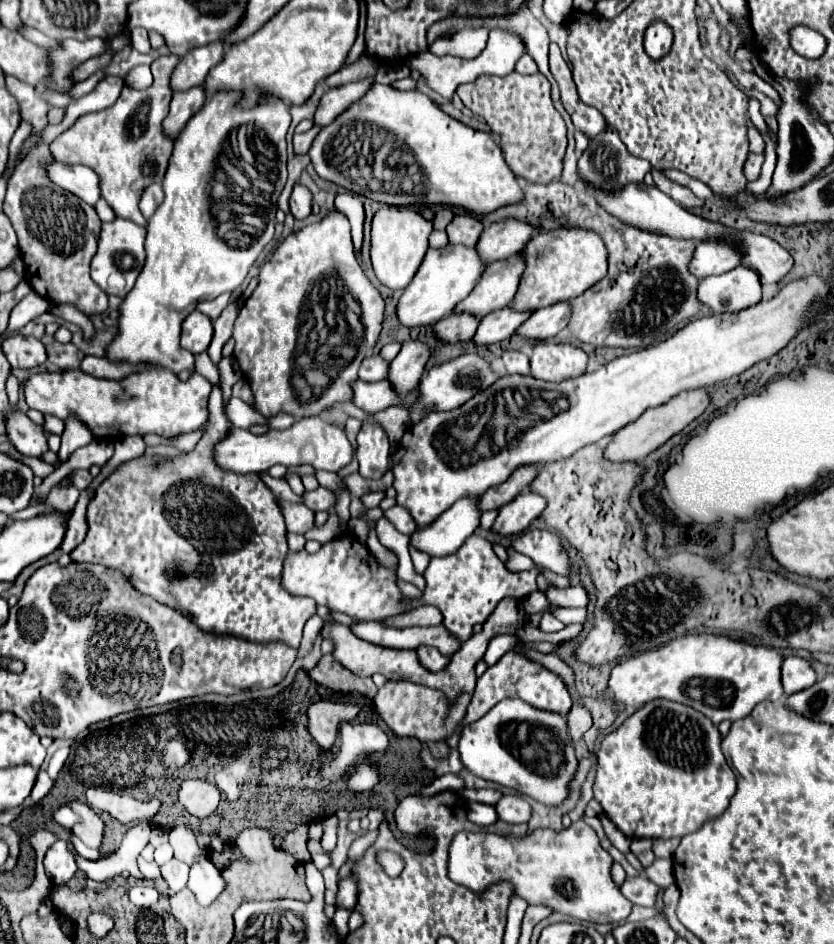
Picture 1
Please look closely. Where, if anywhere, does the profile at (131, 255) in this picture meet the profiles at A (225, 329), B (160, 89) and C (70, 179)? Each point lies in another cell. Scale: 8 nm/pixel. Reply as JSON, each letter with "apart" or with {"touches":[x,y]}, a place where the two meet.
{"A":"apart","B":{"touches":[131,221]},"C":"apart"}

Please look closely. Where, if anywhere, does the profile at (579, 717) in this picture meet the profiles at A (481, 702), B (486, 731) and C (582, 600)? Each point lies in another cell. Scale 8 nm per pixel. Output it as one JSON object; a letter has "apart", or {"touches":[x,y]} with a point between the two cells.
{"A":{"touches":[571,705]},"B":{"touches":[568,729]},"C":"apart"}

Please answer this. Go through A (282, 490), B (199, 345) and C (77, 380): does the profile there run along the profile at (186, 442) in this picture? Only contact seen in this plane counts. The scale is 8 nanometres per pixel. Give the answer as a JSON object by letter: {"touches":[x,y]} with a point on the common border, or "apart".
{"A":"apart","B":"apart","C":{"touches":[174,435]}}

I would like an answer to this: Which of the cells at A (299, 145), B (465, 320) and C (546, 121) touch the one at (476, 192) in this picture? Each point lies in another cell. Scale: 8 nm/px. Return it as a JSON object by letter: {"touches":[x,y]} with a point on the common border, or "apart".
{"A":{"touches":[312,141]},"B":"apart","C":{"touches":[506,162]}}

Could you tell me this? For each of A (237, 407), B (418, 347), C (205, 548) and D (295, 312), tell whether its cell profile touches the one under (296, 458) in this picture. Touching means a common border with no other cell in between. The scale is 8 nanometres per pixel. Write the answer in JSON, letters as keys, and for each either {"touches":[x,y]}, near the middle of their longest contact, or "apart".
{"A":{"touches":[240,427]},"B":"apart","C":{"touches":[223,467]},"D":{"touches":[309,415]}}

